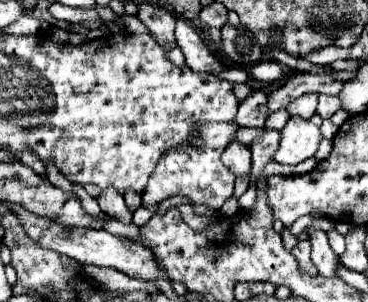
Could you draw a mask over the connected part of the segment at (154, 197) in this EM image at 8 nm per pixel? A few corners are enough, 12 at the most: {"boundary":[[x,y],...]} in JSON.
{"boundary":[[202,123],[202,149],[184,145],[160,159],[142,207],[188,197],[218,211],[233,195],[220,155],[234,123]]}

